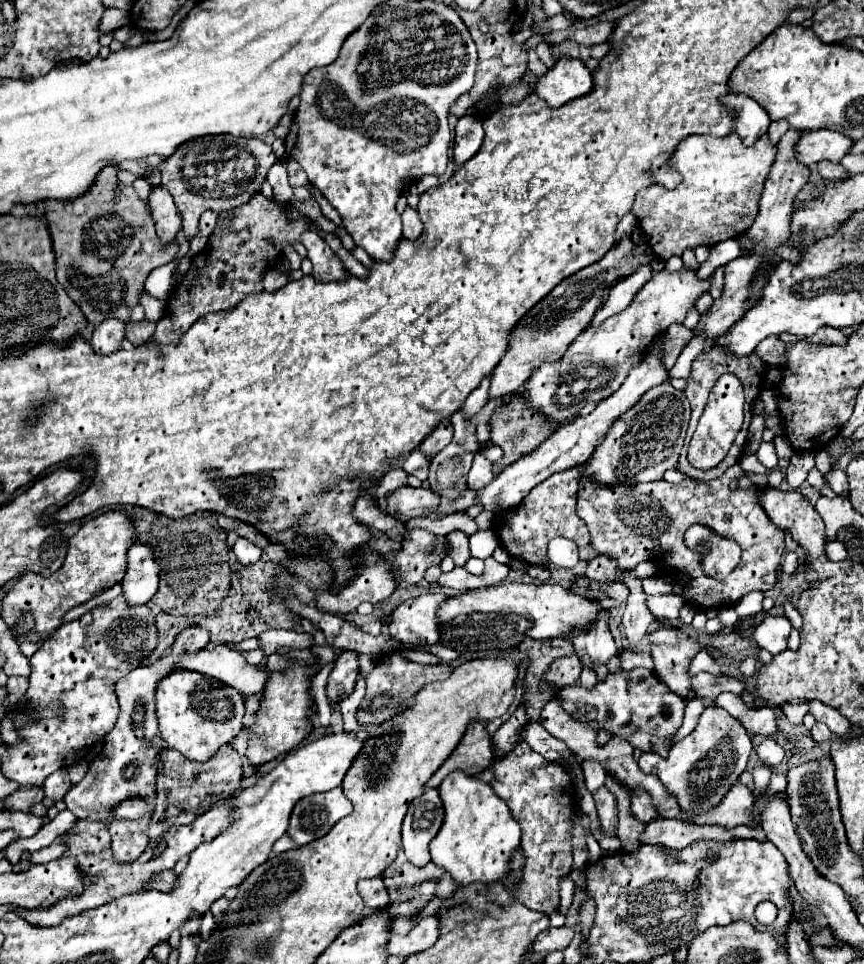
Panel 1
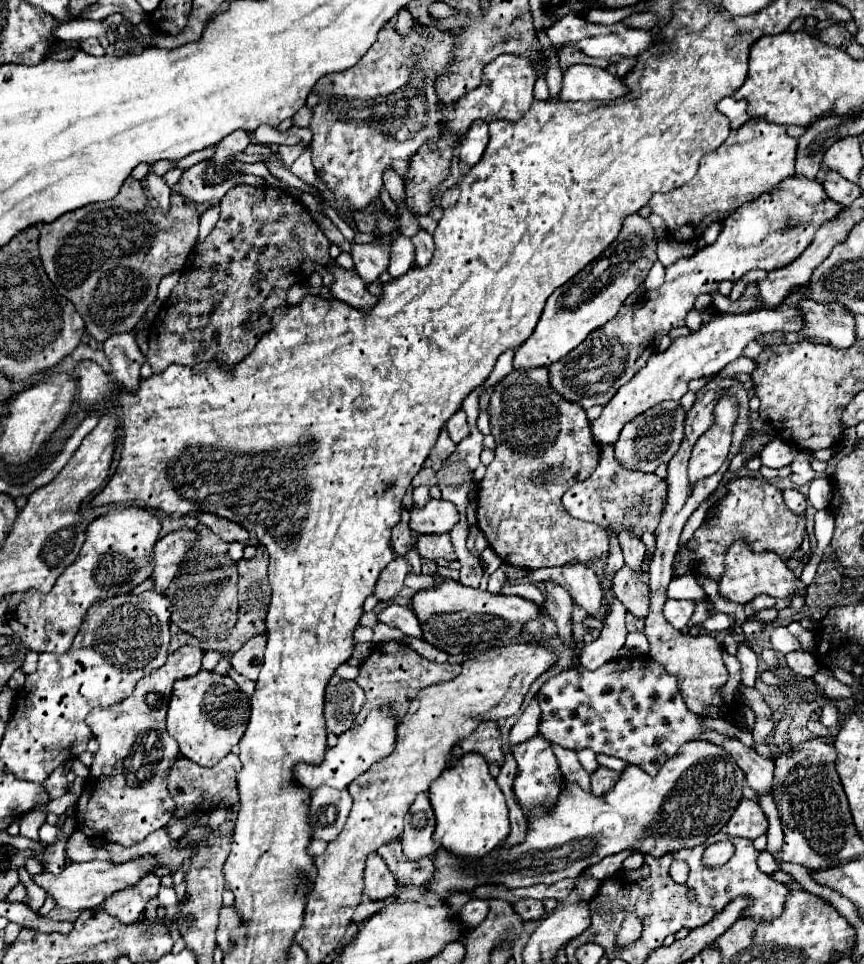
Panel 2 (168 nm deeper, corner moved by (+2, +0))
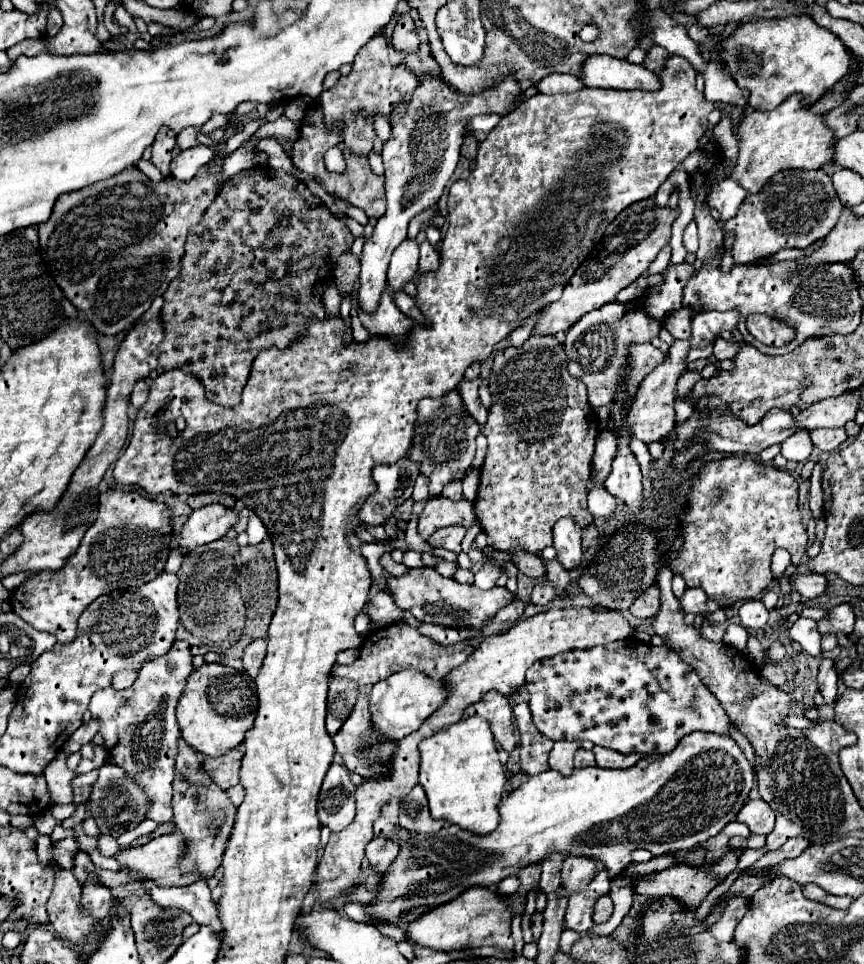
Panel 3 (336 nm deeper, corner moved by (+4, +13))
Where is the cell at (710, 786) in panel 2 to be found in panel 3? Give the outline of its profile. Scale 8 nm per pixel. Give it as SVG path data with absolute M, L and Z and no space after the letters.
M693 732L683 736L677 748L669 754L653 754L641 758L633 768L575 768L569 776L557 770L541 772L529 778L517 790L507 794L499 804L501 822L495 832L477 836L459 826L445 826L435 834L415 834L401 846L399 856L383 874L383 886L367 912L379 920L405 924L425 914L429 908L453 900L471 886L491 886L507 876L515 876L521 868L543 862L545 856L561 852L563 856L585 856L603 862L609 878L615 878L631 862L631 852L637 848L649 850L653 856L663 856L679 848L693 848L715 836L725 824L733 822L747 794L755 784L755 770L733 738L721 734Z

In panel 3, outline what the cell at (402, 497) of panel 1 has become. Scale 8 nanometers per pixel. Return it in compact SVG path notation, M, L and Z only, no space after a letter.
M445 496L429 498L419 516L419 534L427 540L435 530L445 526L465 526L469 528L475 520L473 502L469 500L449 500Z

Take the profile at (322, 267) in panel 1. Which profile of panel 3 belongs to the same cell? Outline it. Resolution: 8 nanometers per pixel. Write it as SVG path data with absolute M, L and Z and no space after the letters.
M385 292L379 300L379 306L375 312L365 312L357 306L357 314L361 324L371 332L379 336L395 336L395 340L401 340L413 326L413 320L409 320L391 300L391 296Z

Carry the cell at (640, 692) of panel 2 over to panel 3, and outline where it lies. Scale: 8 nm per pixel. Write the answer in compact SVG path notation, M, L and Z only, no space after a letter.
M637 638L617 640L589 650L567 650L553 658L537 660L537 664L533 664L527 672L525 688L531 694L529 708L533 722L547 738L591 740L597 746L605 746L621 754L669 754L683 736L695 730L729 736L733 728L717 698L705 684L701 684L699 676L677 656L677 652L667 646L651 646Z

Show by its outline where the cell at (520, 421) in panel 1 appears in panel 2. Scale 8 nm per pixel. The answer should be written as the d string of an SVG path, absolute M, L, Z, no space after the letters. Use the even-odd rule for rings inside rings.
M535 367L535 369L515 369L513 373L509 373L503 381L499 381L493 389L493 395L491 395L491 403L487 407L489 415L491 415L491 435L495 437L495 443L497 443L497 449L495 449L495 459L491 461L491 465L487 467L487 473L479 485L479 495L477 495L477 525L479 529L483 531L483 535L487 537L491 549L509 565L515 565L515 567L525 567L525 569L541 569L541 567L559 567L559 565L567 565L567 563L591 563L595 559L601 559L609 553L609 535L607 531L603 531L599 525L595 523L583 523L579 519L573 519L561 505L561 497L563 493L577 481L583 481L587 479L597 463L599 463L599 445L595 443L593 435L591 435L591 427L589 427L589 419L585 415L585 409L577 403L571 403L567 401L565 397L561 397L549 383L549 367ZM541 473L547 473L547 477L543 481L537 479L537 475Z

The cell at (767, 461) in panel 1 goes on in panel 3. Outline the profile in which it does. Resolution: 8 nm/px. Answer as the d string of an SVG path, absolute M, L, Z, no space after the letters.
M809 432L789 436L787 440L781 442L781 454L787 460L795 460L795 462L805 462L811 454L811 448L813 448L813 442L809 438Z

